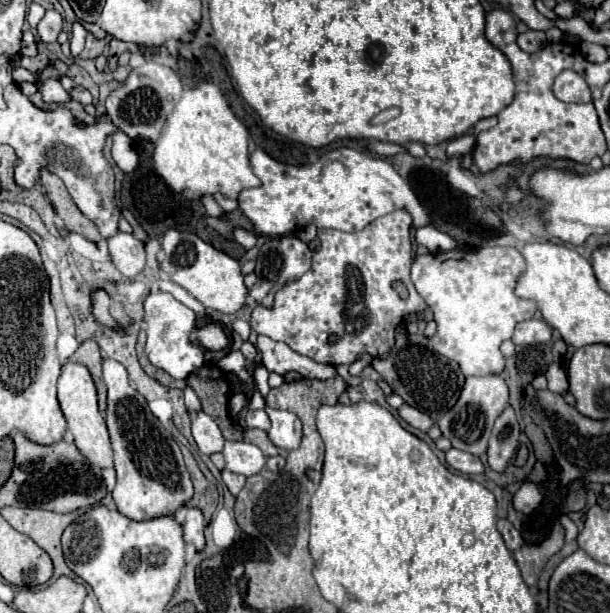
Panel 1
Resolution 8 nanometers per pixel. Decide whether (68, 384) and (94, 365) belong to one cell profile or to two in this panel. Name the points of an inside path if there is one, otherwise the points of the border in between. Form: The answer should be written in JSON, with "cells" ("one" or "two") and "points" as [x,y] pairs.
{"cells":"two","points":[[70,362],[80,363],[86,366],[86,368],[88,368],[90,374],[92,375],[97,390]]}

